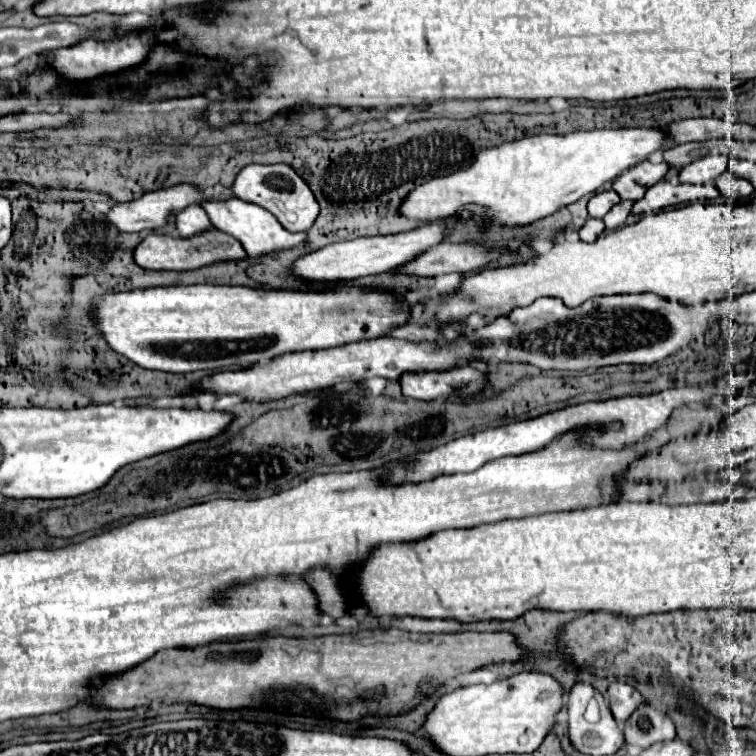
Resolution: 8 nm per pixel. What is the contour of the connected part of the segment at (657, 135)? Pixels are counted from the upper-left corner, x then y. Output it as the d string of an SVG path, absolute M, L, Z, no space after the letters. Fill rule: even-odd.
M628 127L628 129L596 129L596 131L576 131L568 135L530 135L520 141L502 143L498 147L490 147L482 153L478 153L476 161L462 171L456 171L446 177L436 177L420 189L414 189L408 195L408 201L400 207L406 217L412 219L434 219L434 217L448 217L460 213L468 203L484 207L484 217L488 217L494 223L502 225L528 225L542 217L552 215L558 207L570 205L578 201L586 193L598 191L602 185L616 179L626 169L634 167L636 163L642 163L648 159L650 153L672 147L672 137L662 127Z

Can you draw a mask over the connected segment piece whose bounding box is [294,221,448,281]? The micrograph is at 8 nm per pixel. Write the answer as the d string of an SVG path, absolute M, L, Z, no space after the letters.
M424 223L422 227L396 233L396 235L380 235L380 237L360 237L352 241L342 241L336 245L328 245L318 249L316 253L308 253L308 257L300 257L294 265L294 275L304 277L308 281L348 281L366 275L378 275L384 271L392 271L412 261L414 257L426 253L428 249L440 245L448 235L448 223Z

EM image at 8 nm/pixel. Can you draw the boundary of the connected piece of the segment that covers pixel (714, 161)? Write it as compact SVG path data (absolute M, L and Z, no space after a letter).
M706 155L680 171L680 183L714 183L720 173L728 169L728 157Z

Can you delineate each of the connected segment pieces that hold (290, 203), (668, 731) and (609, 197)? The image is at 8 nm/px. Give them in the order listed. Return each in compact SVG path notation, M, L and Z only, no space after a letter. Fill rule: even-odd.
M284 163L244 167L232 185L232 193L238 199L244 199L270 211L288 231L308 231L318 217L318 201L310 191L308 183L290 165Z
M644 701L624 723L624 735L628 745L646 749L656 741L668 741L676 737L676 729L670 717L664 715L656 705Z
M614 189L596 193L596 195L588 201L588 213L590 213L590 217L602 219L618 201L620 201L620 195L616 195Z

